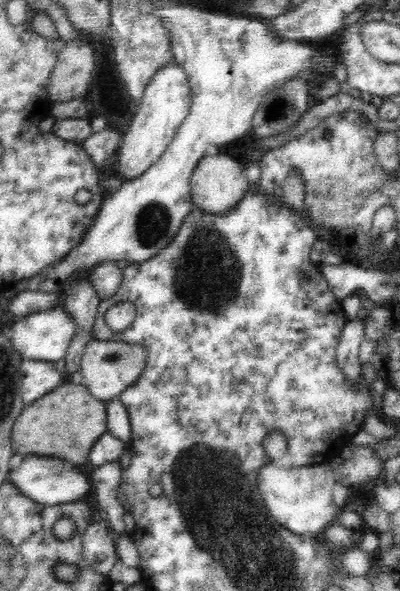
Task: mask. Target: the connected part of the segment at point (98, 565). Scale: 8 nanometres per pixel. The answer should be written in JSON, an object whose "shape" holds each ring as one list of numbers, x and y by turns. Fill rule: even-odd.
{"shape":[[104,520,92,521,83,534,83,555,90,566,100,574,108,575,119,559,116,554,113,531]]}

